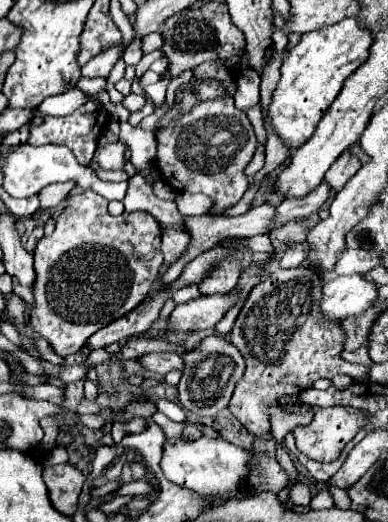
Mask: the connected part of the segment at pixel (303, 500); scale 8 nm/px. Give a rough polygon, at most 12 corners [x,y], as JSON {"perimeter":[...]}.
{"perimeter":[[296,482],[290,488],[292,504],[310,504],[308,486]]}

